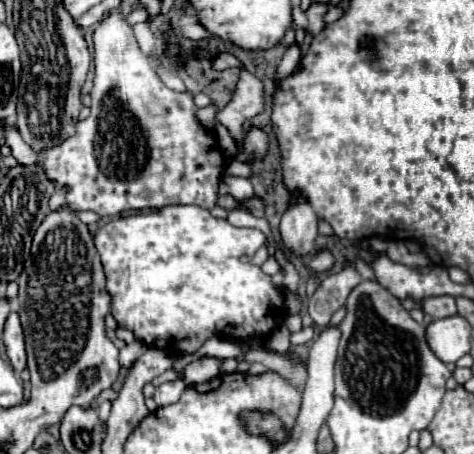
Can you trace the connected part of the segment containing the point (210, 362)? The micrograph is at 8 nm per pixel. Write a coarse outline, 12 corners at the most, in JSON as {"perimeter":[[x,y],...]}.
{"perimeter":[[218,357],[184,367],[184,383],[198,385],[220,375]]}

